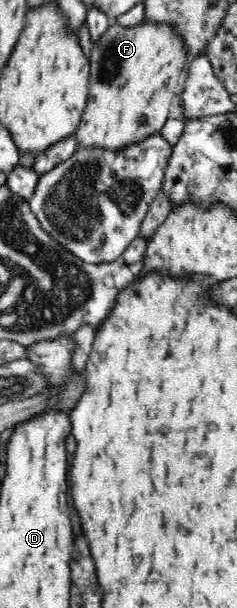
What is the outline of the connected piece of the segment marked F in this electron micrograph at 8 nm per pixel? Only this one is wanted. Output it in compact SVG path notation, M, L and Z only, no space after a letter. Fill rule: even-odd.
M144 18L131 26L122 26L111 20L106 31L98 39L92 39L89 53L88 103L75 131L79 147L122 149L130 143L142 141L148 135L161 131L168 119L170 103L176 97L176 93L180 93L180 87L185 81L188 63L187 46L175 30L175 23L160 23Z

